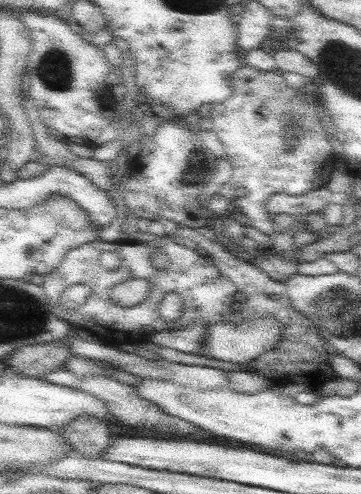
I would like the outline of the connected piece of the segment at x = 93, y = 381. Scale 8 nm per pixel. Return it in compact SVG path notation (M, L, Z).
M64 367L56 369L53 372L48 372L45 376L49 382L58 385L65 385L74 389L79 389L83 392L96 396L98 399L106 402L107 408L116 416L116 420L131 426L131 428L138 428L141 430L157 430L157 432L171 432L171 434L195 434L199 432L199 428L195 424L191 424L188 420L183 420L181 417L173 416L171 413L164 411L155 402L151 402L145 398L137 387L123 384L119 380L111 376L84 376L79 378L70 370Z

